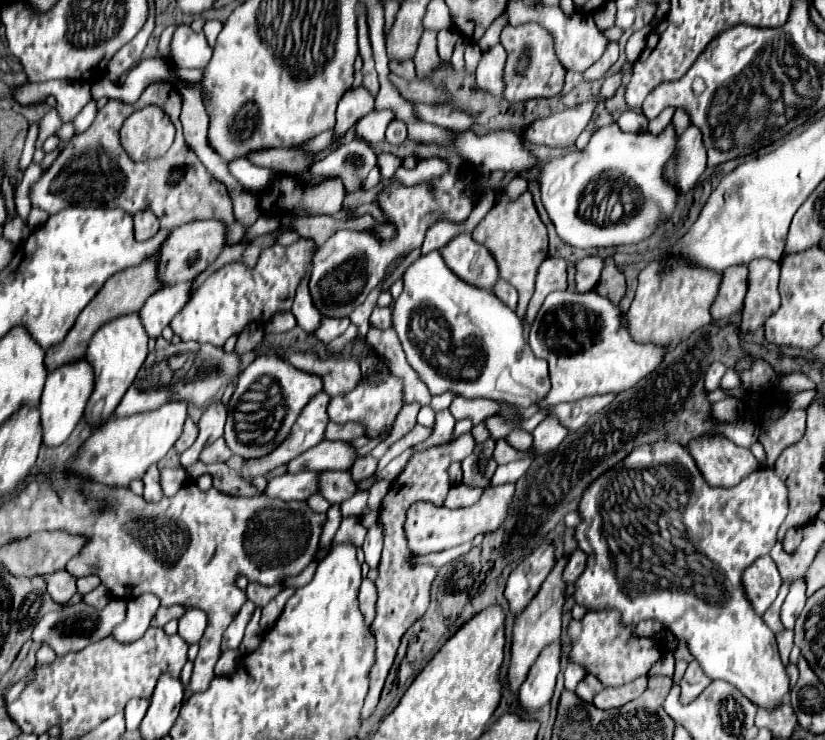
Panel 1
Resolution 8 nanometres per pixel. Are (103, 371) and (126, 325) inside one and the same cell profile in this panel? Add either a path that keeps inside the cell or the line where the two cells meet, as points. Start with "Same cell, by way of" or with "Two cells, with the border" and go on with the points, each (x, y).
Same cell, by way of (119, 348)

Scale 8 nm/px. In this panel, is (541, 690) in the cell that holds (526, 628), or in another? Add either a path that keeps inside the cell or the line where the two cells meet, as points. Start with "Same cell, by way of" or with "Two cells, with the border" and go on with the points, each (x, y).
Two cells, with the border (518, 694), (522, 683), (526, 680), (539, 654), (548, 645), (560, 640)

